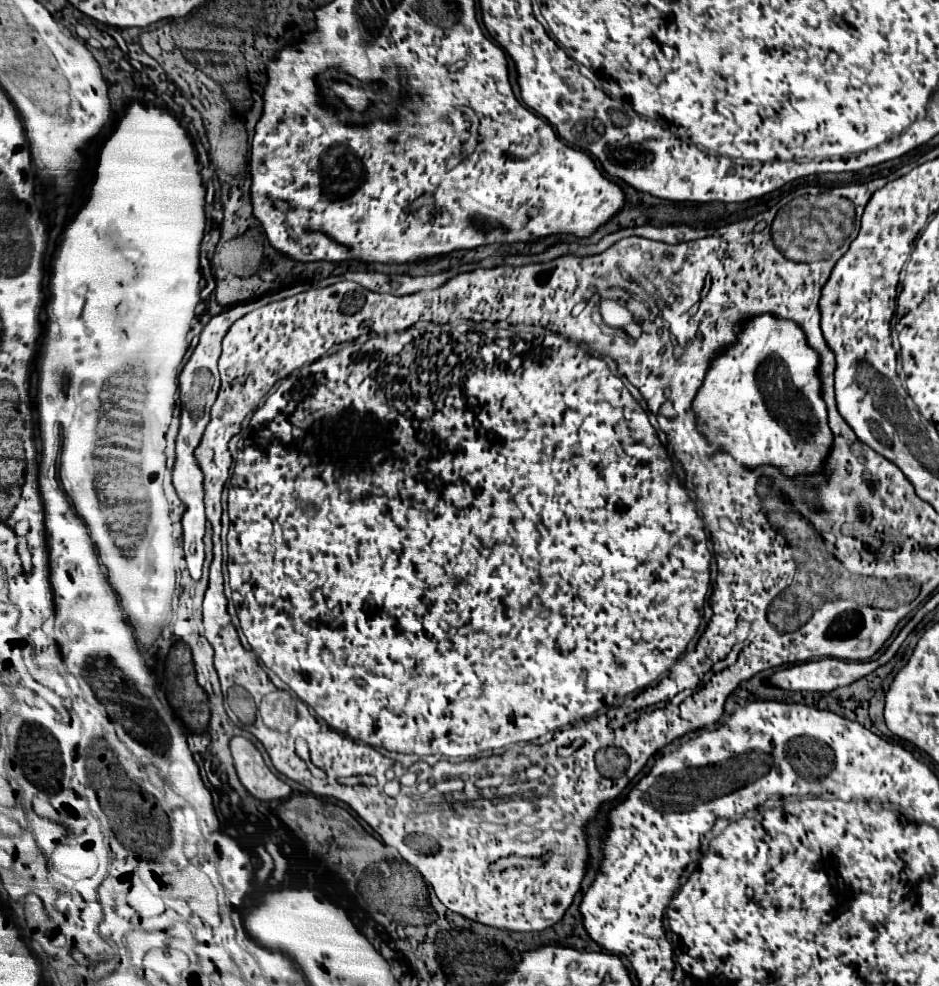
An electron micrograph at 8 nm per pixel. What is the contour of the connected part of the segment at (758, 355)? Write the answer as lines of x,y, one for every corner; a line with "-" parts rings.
771,315
749,319
739,341
729,345
715,361
711,361
711,369
695,397
697,423
713,443
713,451
723,449
751,469
769,463
787,475
819,471
831,449
831,429
827,425
827,409
821,399
817,365
817,353
807,345
805,333
795,323
777,321

